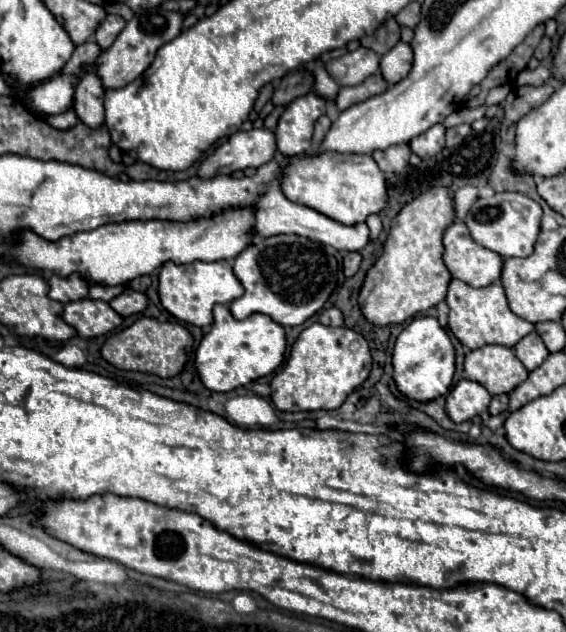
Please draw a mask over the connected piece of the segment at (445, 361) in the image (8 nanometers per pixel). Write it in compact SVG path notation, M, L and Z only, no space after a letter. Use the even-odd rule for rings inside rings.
M432 316L414 318L396 338L392 352L394 382L398 390L416 402L430 402L448 394L454 376L454 346L444 328Z

